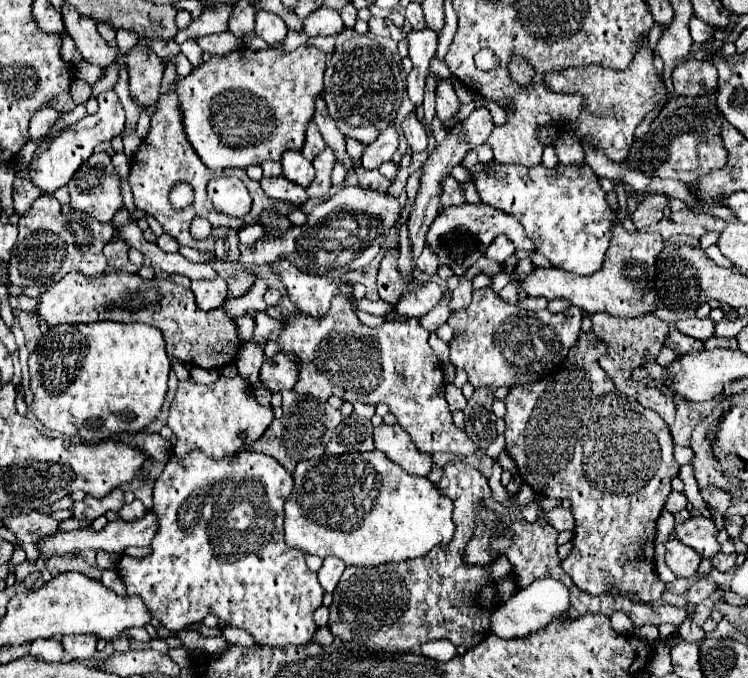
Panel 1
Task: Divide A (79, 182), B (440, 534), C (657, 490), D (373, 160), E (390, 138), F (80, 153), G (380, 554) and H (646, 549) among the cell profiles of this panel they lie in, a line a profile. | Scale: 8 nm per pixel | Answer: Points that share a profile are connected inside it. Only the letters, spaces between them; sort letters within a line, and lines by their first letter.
A
B G
C H
D E
F

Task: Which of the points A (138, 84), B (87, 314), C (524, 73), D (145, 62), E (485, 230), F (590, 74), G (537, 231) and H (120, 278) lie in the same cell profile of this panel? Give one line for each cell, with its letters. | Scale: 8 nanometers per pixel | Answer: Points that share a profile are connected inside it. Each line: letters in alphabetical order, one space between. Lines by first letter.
A D
B H
C
E
F
G

